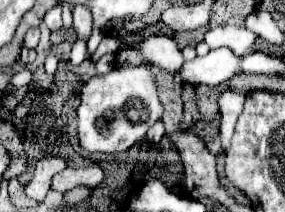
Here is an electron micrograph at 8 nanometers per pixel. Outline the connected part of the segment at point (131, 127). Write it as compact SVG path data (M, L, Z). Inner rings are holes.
M136 66L136 68L124 68L124 70L110 70L108 74L92 76L88 82L82 84L80 92L80 106L78 106L78 142L88 152L124 152L138 140L146 136L146 130L160 120L162 116L162 104L156 94L154 76L148 66Z

